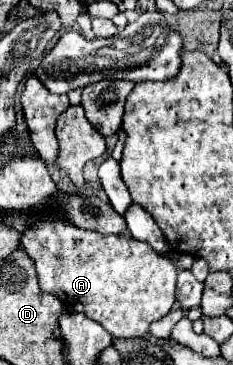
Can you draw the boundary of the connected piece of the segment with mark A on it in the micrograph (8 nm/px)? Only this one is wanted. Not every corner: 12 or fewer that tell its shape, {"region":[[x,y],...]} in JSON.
{"region":[[52,215],[22,235],[42,291],[114,337],[176,301],[176,267]]}

